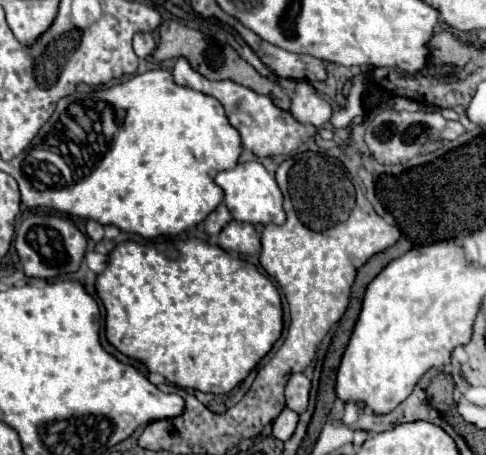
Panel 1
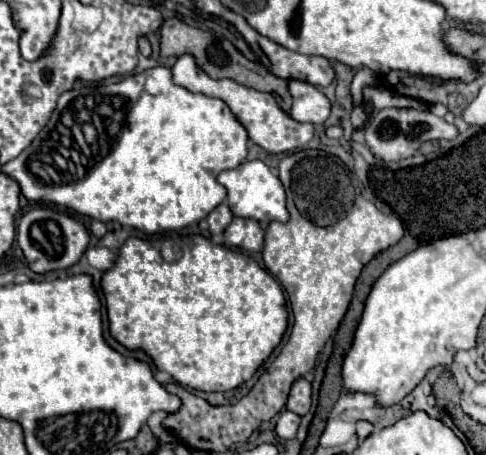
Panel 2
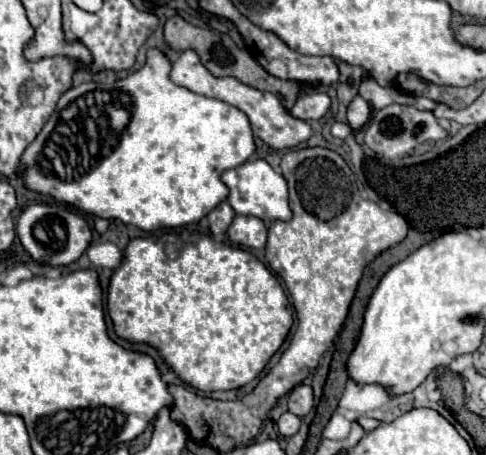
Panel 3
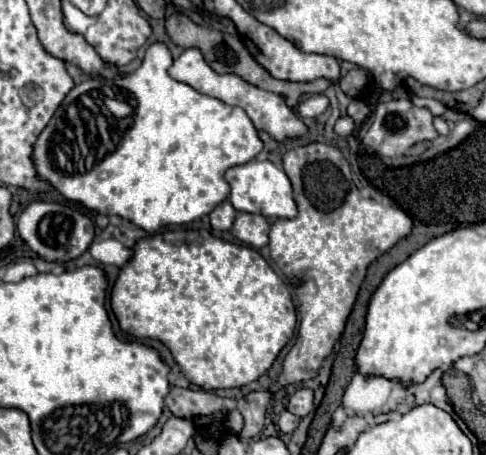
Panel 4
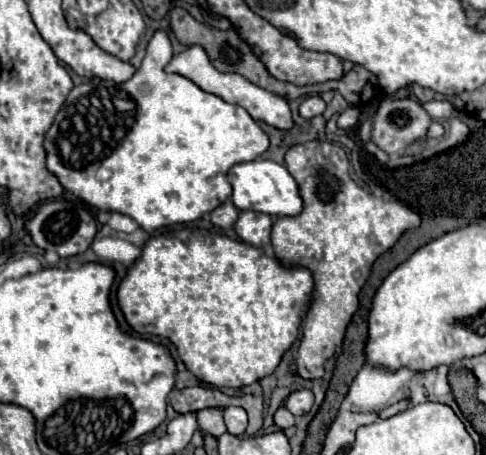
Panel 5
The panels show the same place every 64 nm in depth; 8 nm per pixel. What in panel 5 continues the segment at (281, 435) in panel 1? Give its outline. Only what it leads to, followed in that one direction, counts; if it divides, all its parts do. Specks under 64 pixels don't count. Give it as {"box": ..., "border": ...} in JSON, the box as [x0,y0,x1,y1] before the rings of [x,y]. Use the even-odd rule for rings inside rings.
{"box":[274,406,294,430],"border":[[[280,406],[280,408],[276,410],[276,414],[274,414],[274,422],[276,422],[276,426],[278,426],[280,430],[286,430],[286,428],[294,426],[294,416],[292,416],[284,406]]]}

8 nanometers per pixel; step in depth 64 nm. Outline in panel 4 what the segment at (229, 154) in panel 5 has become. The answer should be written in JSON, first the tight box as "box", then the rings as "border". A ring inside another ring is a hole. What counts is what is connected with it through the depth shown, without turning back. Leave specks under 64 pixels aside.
{"box":[32,42,262,234],"border":[[[156,42],[146,50],[144,62],[136,72],[132,72],[128,76],[122,76],[122,78],[116,78],[116,80],[86,80],[86,82],[74,86],[66,94],[66,98],[62,100],[62,104],[54,112],[52,120],[42,130],[42,134],[38,136],[38,140],[32,148],[32,164],[36,168],[36,176],[40,180],[48,182],[66,200],[80,202],[84,208],[106,214],[106,216],[120,216],[124,220],[130,220],[132,224],[136,224],[138,228],[142,228],[150,234],[168,226],[168,224],[188,224],[192,220],[198,220],[198,218],[210,214],[230,194],[230,186],[224,180],[224,172],[232,166],[238,166],[238,164],[244,164],[244,162],[252,160],[262,150],[262,142],[258,140],[258,132],[252,126],[252,120],[248,118],[248,114],[242,108],[228,106],[222,100],[216,100],[212,96],[204,96],[204,94],[196,92],[194,88],[190,88],[188,84],[182,84],[182,82],[176,82],[174,78],[170,78],[168,68],[170,68],[172,62],[172,54],[169,48],[163,43]]]}

